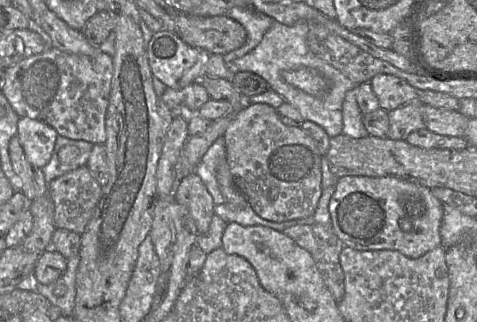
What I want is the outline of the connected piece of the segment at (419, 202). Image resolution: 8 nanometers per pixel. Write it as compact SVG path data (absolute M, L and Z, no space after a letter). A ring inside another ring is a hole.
M343 176L335 184L328 208L331 226L344 246L357 250L396 250L409 258L418 258L441 246L443 204L432 194L430 188L415 182L395 176ZM403 220L410 222L411 230L401 228Z

